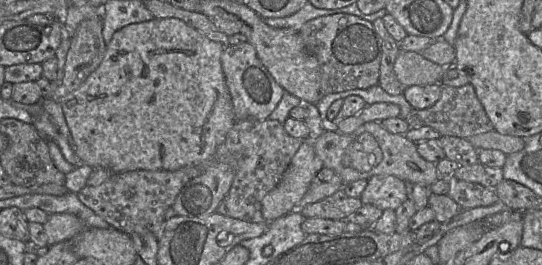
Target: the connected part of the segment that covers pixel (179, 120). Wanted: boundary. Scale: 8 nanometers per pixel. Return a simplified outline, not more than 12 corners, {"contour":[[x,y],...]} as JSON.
{"contour":[[127,25],[60,101],[80,163],[176,171],[236,122],[225,47]]}

